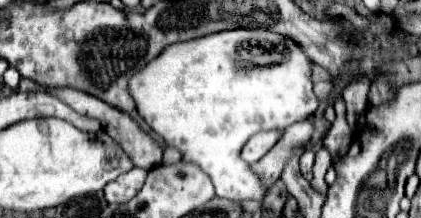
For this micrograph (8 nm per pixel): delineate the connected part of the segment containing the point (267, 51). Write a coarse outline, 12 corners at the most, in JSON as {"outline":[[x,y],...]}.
{"outline":[[246,28],[166,46],[138,114],[234,202],[254,134],[318,108],[310,60]]}

